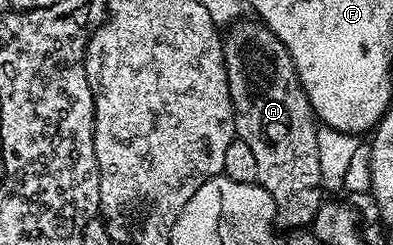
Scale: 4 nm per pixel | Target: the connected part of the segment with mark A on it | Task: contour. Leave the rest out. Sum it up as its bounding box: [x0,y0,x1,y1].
[222,21,325,229]

